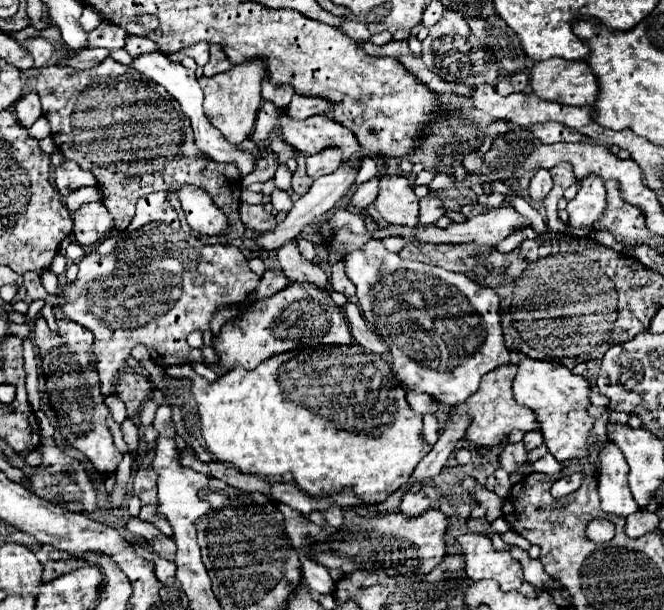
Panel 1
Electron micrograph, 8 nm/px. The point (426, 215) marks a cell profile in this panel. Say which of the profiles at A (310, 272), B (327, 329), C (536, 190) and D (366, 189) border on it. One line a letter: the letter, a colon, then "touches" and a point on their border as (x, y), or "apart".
A: apart
B: apart
C: apart
D: apart

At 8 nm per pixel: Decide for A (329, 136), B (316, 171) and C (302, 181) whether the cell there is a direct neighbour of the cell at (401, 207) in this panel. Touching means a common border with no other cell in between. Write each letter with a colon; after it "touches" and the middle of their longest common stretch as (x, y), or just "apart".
A: apart
B: apart
C: apart

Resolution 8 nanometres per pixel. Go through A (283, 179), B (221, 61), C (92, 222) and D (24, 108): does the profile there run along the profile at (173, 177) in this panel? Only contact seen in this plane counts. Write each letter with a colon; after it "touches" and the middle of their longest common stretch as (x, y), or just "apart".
A: apart
B: apart
C: touches (110, 213)
D: touches (39, 100)

